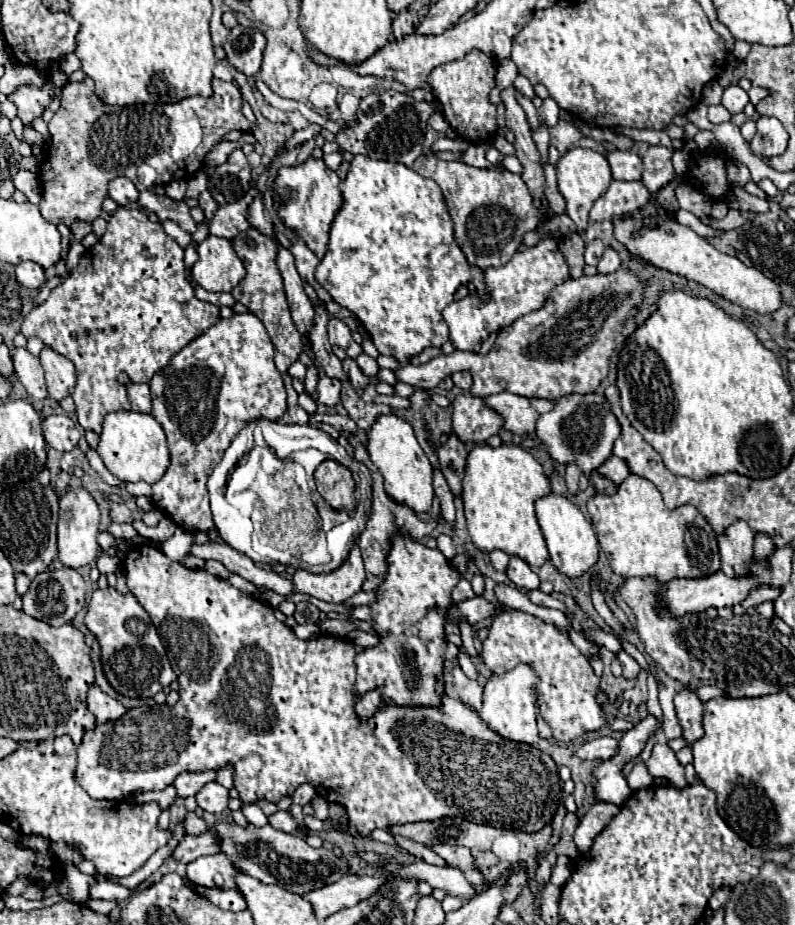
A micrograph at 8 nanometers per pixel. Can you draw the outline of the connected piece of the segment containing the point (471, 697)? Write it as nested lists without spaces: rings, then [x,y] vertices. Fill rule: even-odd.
[[[456,664],[452,666],[452,678],[454,678],[454,690],[458,694],[458,698],[462,702],[466,702],[468,706],[472,706],[476,712],[480,712],[482,708],[482,688],[478,686],[478,682],[472,682],[462,668]]]

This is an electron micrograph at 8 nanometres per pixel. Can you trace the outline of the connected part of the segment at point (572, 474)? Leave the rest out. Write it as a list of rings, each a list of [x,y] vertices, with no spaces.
[[[570,462],[570,466],[566,466],[566,484],[568,484],[568,492],[576,494],[578,492],[578,478],[580,478],[580,470],[578,466],[574,466],[574,462]]]

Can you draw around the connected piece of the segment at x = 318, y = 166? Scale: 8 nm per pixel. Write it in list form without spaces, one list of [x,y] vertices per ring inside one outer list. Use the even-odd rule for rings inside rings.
[[[308,158],[304,164],[294,168],[280,168],[274,182],[274,204],[282,222],[292,228],[308,248],[322,258],[326,254],[326,242],[330,240],[330,226],[342,208],[342,192],[338,190],[340,178],[334,170],[326,168],[322,160]]]

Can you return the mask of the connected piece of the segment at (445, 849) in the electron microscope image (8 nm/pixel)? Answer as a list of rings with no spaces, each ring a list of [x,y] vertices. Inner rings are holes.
[[[432,842],[428,846],[432,852],[436,852],[440,858],[444,858],[448,864],[460,868],[464,872],[464,876],[468,878],[468,882],[472,882],[474,886],[480,886],[484,882],[482,874],[476,872],[474,864],[472,864],[472,854],[468,848],[464,846],[450,846],[450,844],[440,844],[440,842]]]

